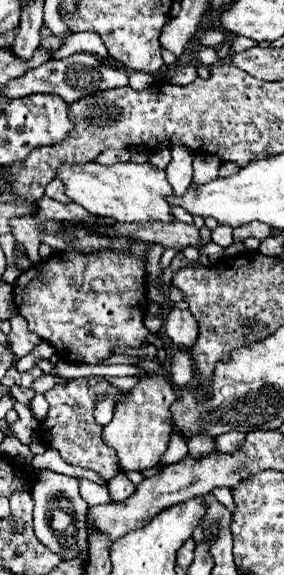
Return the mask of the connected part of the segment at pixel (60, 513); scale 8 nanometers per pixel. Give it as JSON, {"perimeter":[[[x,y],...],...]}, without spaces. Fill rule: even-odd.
{"perimeter":[[[38,471],[34,483],[34,531],[36,537],[50,547],[50,551],[62,555],[64,559],[72,559],[80,549],[86,547],[86,511],[88,503],[78,493],[78,479],[60,475],[54,471]]]}

